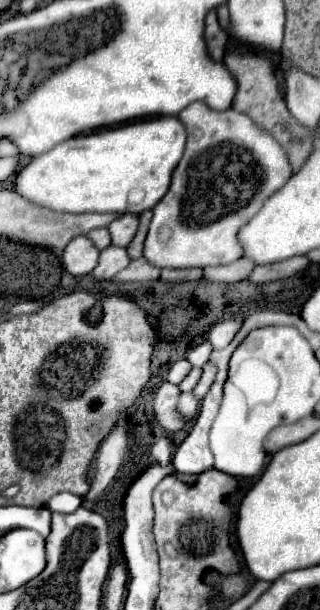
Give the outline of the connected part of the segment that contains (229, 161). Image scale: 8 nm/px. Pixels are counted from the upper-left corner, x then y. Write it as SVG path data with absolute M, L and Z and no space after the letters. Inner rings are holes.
M204 102L188 104L178 120L186 128L186 150L180 164L174 168L172 184L166 196L154 206L154 216L144 242L144 258L156 268L206 268L230 264L242 258L242 246L238 246L238 228L246 224L264 204L266 196L282 188L282 184L292 176L290 164L286 164L286 154L280 144L274 144L270 136L258 132L246 116L240 112L212 110Z

